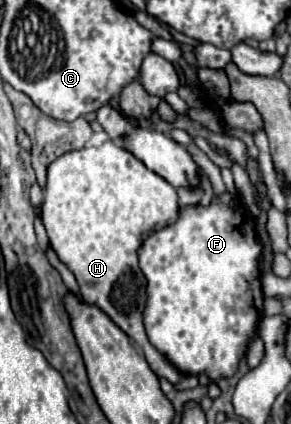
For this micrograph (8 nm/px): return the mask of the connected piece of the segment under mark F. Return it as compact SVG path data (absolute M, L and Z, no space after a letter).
M229 194L213 198L211 206L181 208L181 216L173 226L145 238L139 250L141 270L147 276L145 330L151 344L165 354L181 374L207 372L211 380L233 376L239 358L245 354L247 342L253 338L261 320L263 294L259 280L261 246L253 238L253 218L243 206L229 208Z

